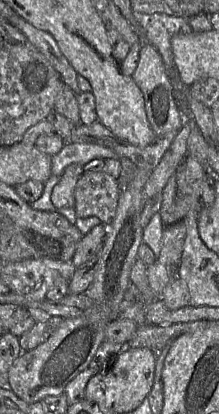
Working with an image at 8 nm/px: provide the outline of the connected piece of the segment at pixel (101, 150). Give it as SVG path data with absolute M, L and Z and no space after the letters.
M66 142L63 148L51 161L52 175L61 176L66 167L71 164L86 165L94 159L119 158L116 153L104 146L87 142Z

